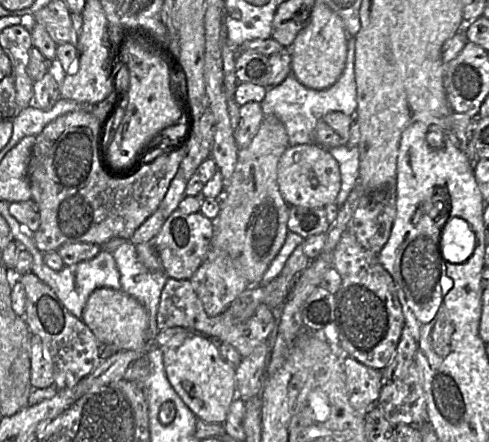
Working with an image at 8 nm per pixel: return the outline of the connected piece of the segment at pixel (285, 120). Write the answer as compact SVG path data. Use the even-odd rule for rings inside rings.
M348 37L348 52L344 71L331 87L323 90L307 88L291 73L277 86L267 88L265 98L260 102L264 116L275 116L283 123L290 146L315 143L314 131L316 125L325 114L339 111L350 117L355 117L357 98L354 68L355 39Z

